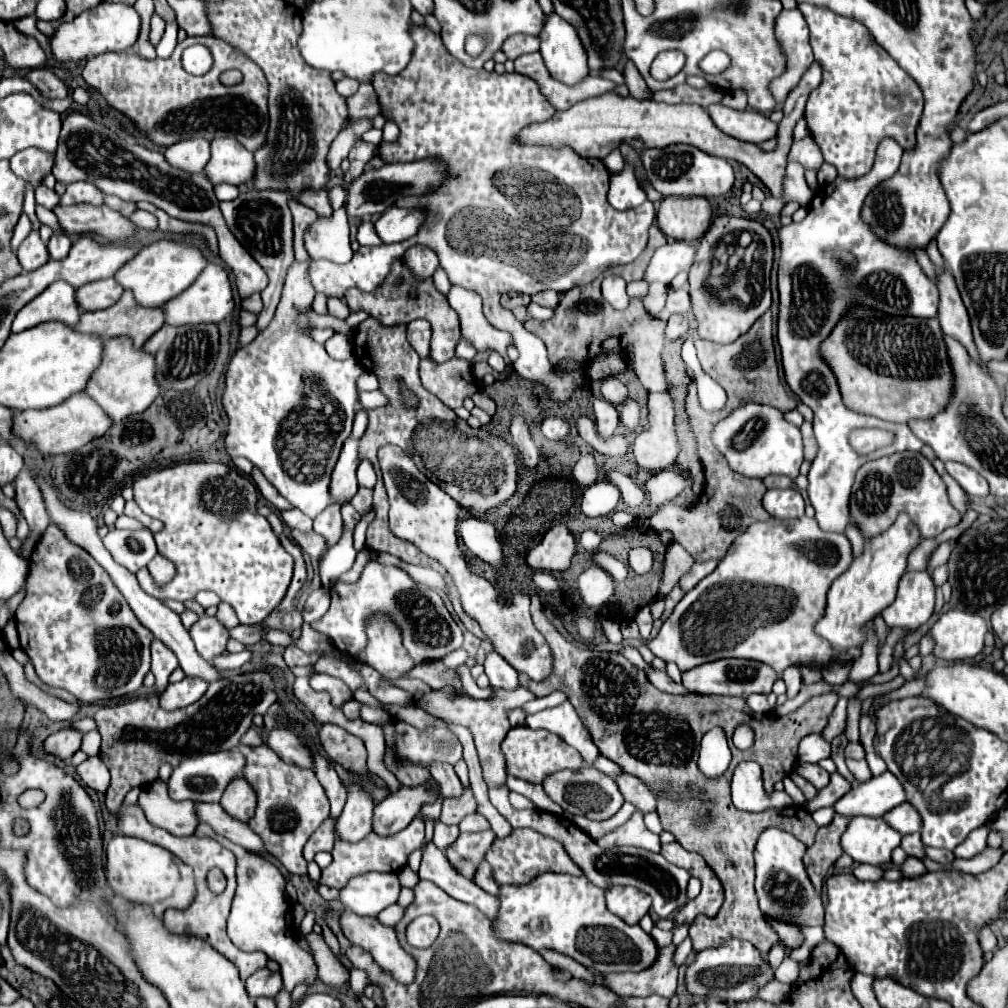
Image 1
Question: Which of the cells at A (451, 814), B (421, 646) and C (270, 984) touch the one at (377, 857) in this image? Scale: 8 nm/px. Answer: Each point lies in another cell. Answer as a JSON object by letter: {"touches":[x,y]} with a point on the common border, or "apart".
{"A":"apart","B":"apart","C":"apart"}

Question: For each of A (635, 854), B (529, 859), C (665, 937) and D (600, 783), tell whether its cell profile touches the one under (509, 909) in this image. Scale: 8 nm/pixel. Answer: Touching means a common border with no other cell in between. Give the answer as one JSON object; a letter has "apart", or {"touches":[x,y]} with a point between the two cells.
{"A":{"touches":[593,882]},"B":{"touches":[540,874]},"C":{"touches":[654,940]},"D":"apart"}

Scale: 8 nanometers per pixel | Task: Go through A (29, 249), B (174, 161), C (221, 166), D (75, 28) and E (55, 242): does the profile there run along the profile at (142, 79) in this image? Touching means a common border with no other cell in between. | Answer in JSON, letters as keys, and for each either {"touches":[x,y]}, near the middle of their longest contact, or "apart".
{"A":"apart","B":{"touches":[185,139]},"C":{"touches":[237,140]},"D":{"touches":[108,52]},"E":"apart"}

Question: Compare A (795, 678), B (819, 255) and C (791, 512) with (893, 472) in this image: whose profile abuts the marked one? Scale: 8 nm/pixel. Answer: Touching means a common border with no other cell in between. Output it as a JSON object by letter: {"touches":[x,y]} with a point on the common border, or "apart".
{"A":"apart","B":{"touches":[863,464]},"C":"apart"}

